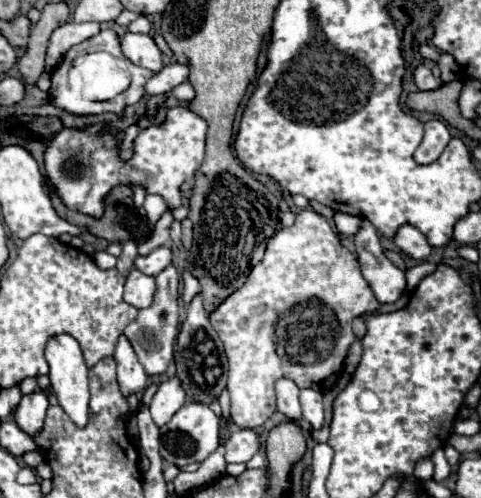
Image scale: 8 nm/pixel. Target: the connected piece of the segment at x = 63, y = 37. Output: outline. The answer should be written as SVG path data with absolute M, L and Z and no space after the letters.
M68 21L68 23L60 25L50 37L50 45L48 45L48 53L46 53L46 71L52 73L58 67L58 63L64 59L64 53L72 45L96 35L98 31L100 31L100 23Z

